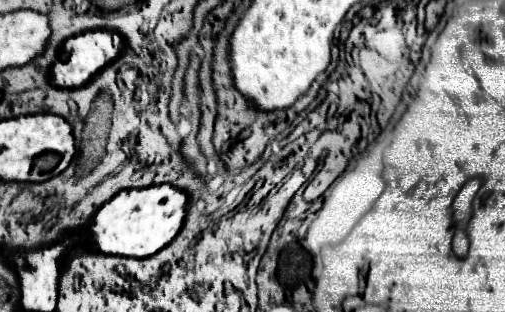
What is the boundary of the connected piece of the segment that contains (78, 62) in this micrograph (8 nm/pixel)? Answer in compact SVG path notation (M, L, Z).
M87 31L75 37L69 37L63 43L61 59L57 59L51 67L51 85L59 89L75 89L85 85L101 67L117 59L117 55L123 51L123 39L113 31Z

